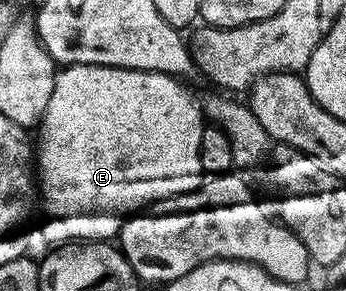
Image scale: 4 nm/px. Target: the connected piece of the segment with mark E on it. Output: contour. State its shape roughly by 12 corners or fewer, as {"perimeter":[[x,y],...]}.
{"perimeter":[[161,71],[56,72],[52,245],[196,191],[201,104]]}

